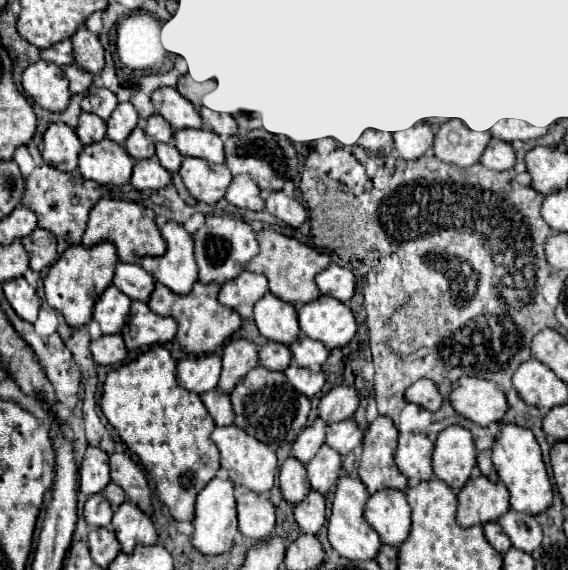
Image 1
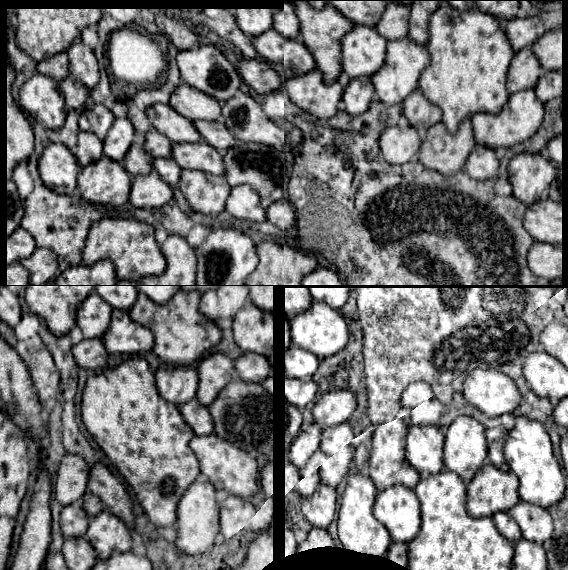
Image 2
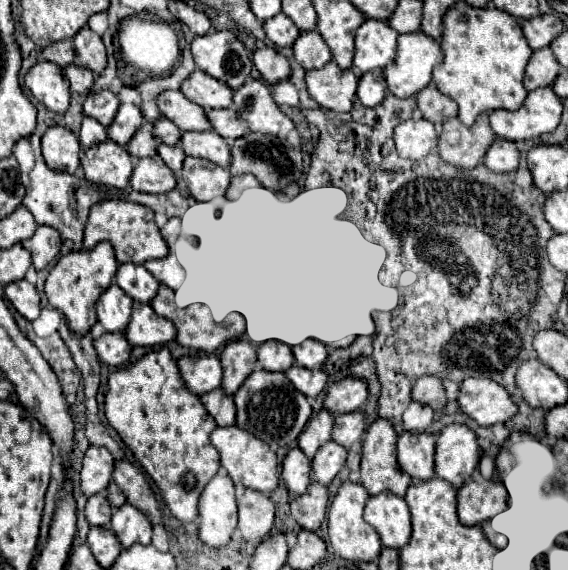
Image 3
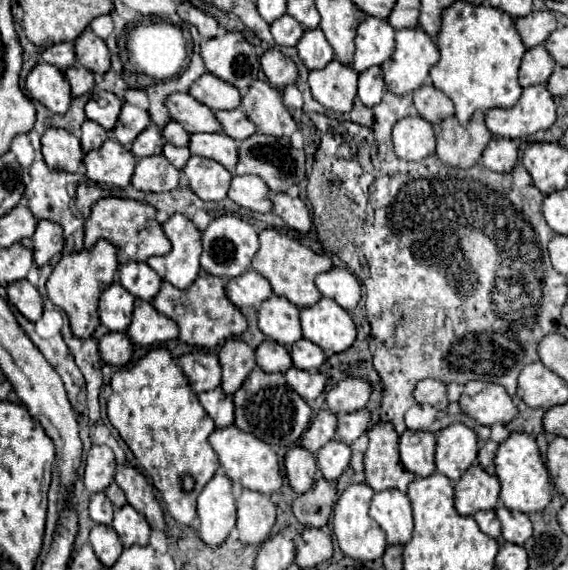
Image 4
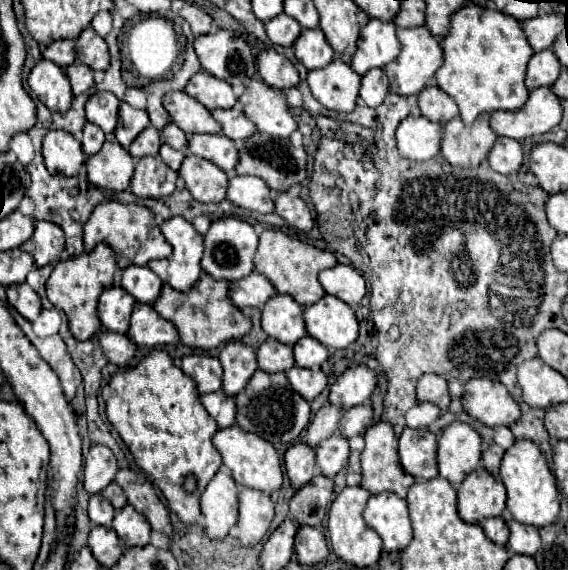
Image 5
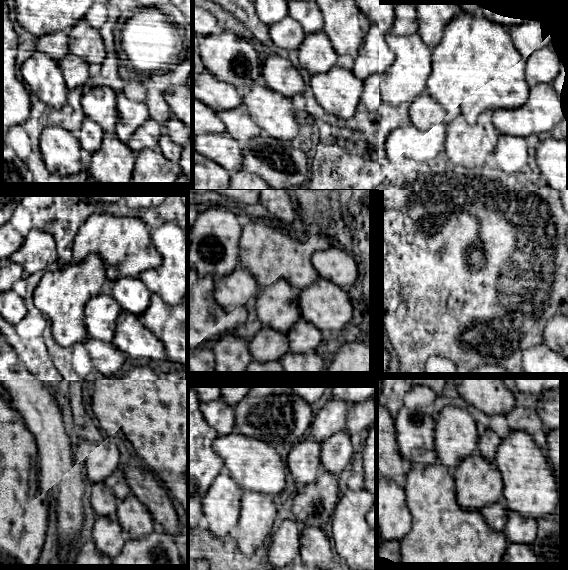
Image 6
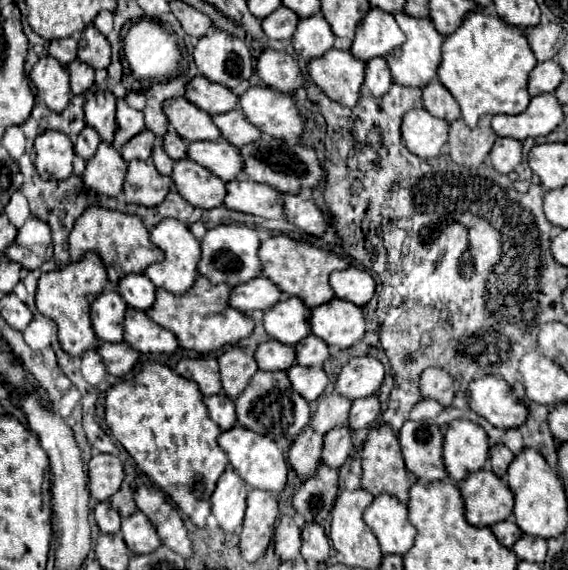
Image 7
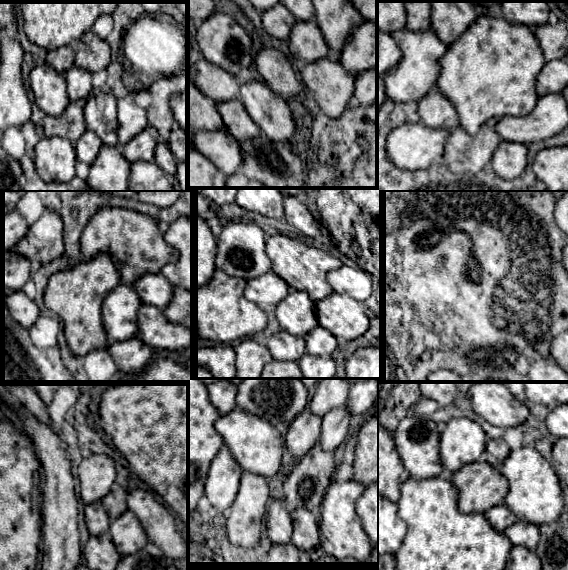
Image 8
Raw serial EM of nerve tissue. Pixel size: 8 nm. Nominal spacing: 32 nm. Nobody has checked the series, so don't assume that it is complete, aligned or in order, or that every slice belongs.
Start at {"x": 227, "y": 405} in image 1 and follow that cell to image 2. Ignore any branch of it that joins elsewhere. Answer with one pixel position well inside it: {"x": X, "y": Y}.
{"x": 197, "y": 416}

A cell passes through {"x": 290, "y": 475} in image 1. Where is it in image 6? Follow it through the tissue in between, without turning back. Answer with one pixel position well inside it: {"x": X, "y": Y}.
{"x": 304, "y": 461}

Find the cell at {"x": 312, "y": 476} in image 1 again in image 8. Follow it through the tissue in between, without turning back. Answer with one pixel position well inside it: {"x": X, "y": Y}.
{"x": 335, "y": 426}

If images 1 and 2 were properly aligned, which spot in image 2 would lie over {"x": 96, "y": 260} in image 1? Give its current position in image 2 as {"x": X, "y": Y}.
{"x": 95, "y": 277}

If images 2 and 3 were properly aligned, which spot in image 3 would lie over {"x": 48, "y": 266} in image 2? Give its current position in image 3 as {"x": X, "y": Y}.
{"x": 49, "y": 247}

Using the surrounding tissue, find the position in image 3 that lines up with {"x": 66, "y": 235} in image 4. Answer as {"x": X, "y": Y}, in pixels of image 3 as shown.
{"x": 65, "y": 238}

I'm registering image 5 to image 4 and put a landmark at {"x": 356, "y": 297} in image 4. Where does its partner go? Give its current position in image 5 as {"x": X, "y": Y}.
{"x": 359, "y": 292}

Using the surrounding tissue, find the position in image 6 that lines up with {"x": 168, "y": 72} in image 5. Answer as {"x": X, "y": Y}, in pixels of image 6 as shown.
{"x": 166, "y": 65}

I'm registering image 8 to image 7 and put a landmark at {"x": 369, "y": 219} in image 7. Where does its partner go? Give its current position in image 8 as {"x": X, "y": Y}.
{"x": 356, "y": 223}

